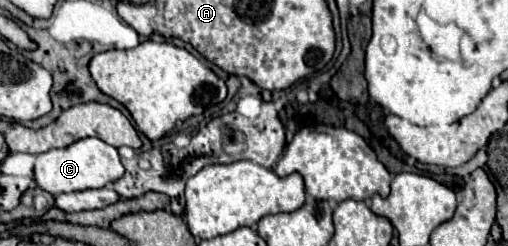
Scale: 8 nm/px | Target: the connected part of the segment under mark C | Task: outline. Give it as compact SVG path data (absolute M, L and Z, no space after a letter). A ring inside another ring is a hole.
M86 137L70 147L64 149L50 149L36 157L34 165L34 179L38 187L44 191L58 195L58 193L72 193L72 191L84 191L84 189L100 189L124 175L124 167L120 163L118 151L112 145L106 145L98 137Z

